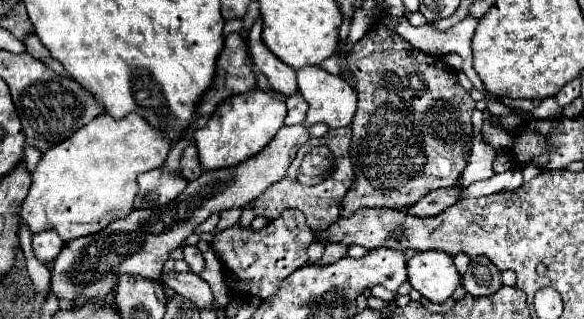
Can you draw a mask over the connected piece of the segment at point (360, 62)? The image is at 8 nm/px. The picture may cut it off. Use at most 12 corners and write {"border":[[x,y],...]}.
{"border":[[389,29],[349,53],[359,109],[341,215],[459,187],[457,75]]}

